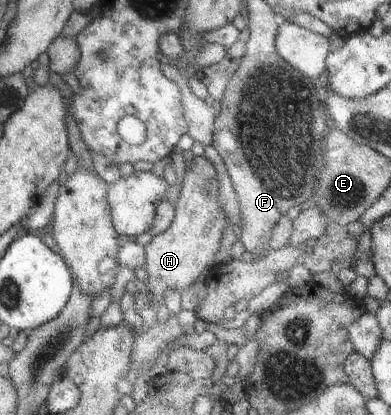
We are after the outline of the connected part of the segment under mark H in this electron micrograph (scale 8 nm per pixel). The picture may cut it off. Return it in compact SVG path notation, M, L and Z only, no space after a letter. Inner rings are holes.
M195 156L188 163L179 186L180 194L172 223L164 233L152 237L143 247L148 278L139 285L141 292L146 295L145 304L154 311L165 304L168 292L178 292L181 295L187 289L192 289L200 277L209 276L217 267L216 255L220 251L223 229L230 226L218 201L218 183L210 160L204 156Z

